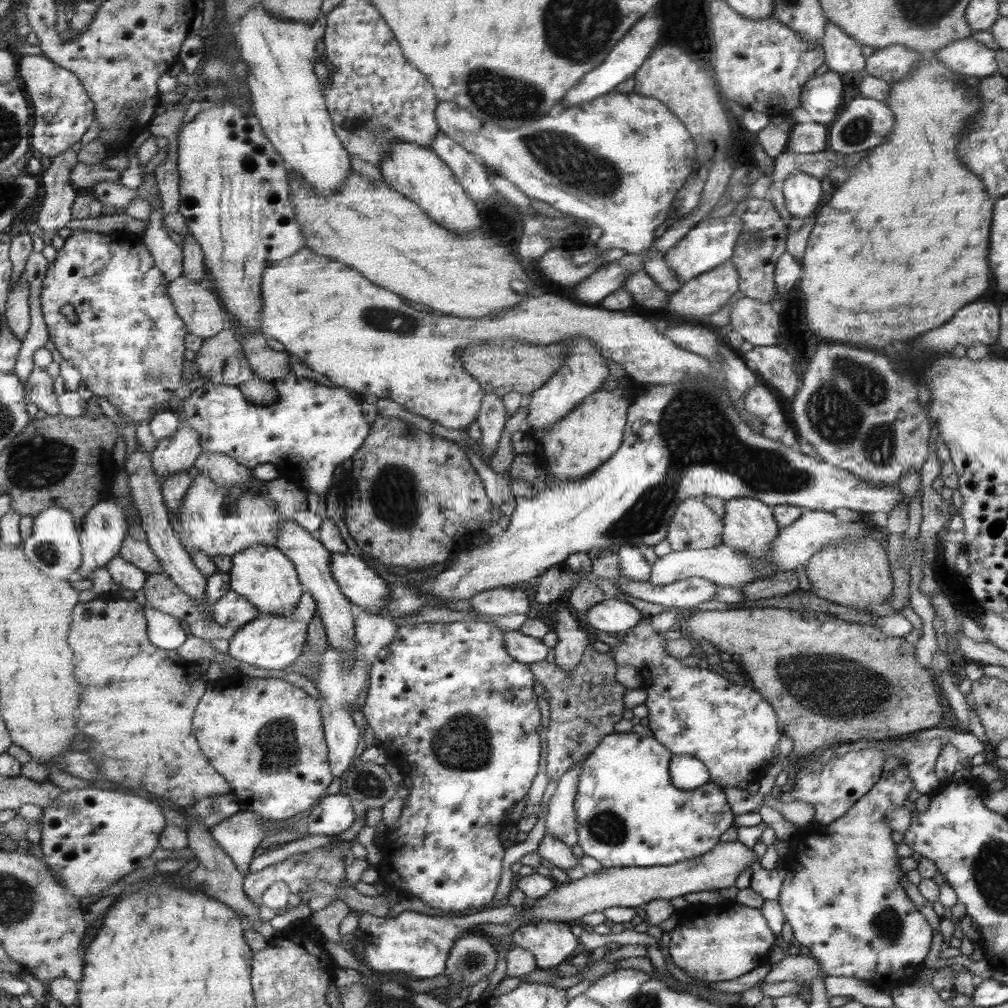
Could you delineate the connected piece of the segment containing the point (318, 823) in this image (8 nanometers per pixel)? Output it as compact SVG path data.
M336 793L322 799L312 808L307 832L310 834L340 834L348 830L355 821L350 798Z

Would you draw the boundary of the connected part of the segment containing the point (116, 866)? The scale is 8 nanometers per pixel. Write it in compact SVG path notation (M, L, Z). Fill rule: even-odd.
M73 788L63 792L53 805L47 807L41 838L44 859L57 878L78 898L93 896L97 899L126 874L148 864L153 852L160 846L161 832L166 828L162 807L151 802L149 796L136 792Z

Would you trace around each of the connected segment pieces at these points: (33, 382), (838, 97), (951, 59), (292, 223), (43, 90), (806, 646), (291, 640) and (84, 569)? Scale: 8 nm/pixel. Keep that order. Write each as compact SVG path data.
M35 367L27 383L28 397L48 415L62 415L61 395L57 393L55 380L46 368Z
M827 71L808 80L801 92L801 106L821 125L830 125L842 108L843 88L840 72Z
M972 36L947 45L936 56L953 71L980 79L997 74L996 52Z
M209 103L208 107L201 110L194 118L185 124L178 133L177 141L178 157L177 169L179 170L180 182L180 213L186 219L186 225L190 233L196 237L196 242L200 244L205 256L205 266L212 276L212 290L217 292L218 300L222 300L222 308L226 310L228 319L231 320L230 330L234 330L236 338L242 342L246 334L262 334L261 308L264 301L261 300L261 284L265 276L265 270L270 264L276 264L278 260L289 259L289 256L296 255L305 246L306 236L302 233L302 226L299 224L297 214L294 210L293 198L289 192L289 170L285 157L274 148L273 141L265 135L265 129L261 121L252 111L245 111L243 108L232 103Z
M46 54L19 57L20 78L34 107L34 149L51 159L69 150L90 130L97 118L98 103L90 96L77 73L59 65Z
M762 607L731 610L696 610L693 616L690 616L690 619L685 622L685 626L688 626L688 630L690 630L691 636L694 636L694 640L706 640L719 651L733 655L735 659L739 659L744 664L744 668L748 672L748 676L750 676L750 683L754 684L754 688L777 710L781 732L786 733L793 742L792 757L794 759L810 755L816 749L826 749L837 743L854 744L860 738L868 738L868 740L874 738L874 740L880 741L893 740L901 734L910 734L910 732L934 728L934 726L938 726L938 722L942 718L942 704L940 704L938 690L936 690L934 680L928 674L926 667L920 666L917 656L914 656L914 646L909 641L906 641L905 637L888 636L874 625L850 623L850 621L847 622L836 616L828 613L819 613L818 611L797 611L795 609L790 611L790 609Z
M303 590L301 602L288 616L256 615L248 624L242 625L229 640L228 654L240 662L252 664L264 670L282 670L292 665L300 656L308 636L309 620L316 612L313 594Z
M115 497L108 498L90 511L82 531L84 554L79 573L88 580L93 572L107 567L122 552L129 532L126 513Z

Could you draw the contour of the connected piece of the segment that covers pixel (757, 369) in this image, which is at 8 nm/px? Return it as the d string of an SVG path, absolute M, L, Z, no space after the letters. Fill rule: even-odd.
M778 346L753 347L740 354L746 366L776 395L793 397L801 388L793 356Z

